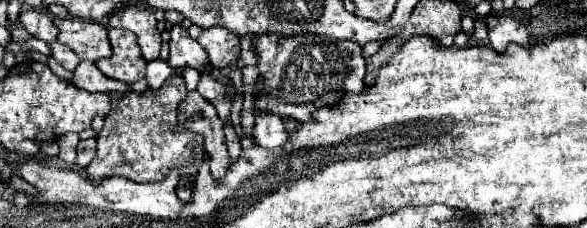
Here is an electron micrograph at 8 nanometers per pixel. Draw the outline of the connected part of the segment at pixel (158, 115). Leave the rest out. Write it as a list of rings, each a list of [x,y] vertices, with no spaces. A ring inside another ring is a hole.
[[[170,75],[170,79],[156,91],[146,89],[142,93],[110,93],[112,109],[104,119],[104,127],[98,133],[98,151],[92,163],[86,167],[92,181],[100,177],[128,177],[132,181],[162,181],[170,169],[178,169],[181,179],[177,195],[182,201],[188,201],[188,183],[196,175],[204,143],[196,133],[172,133],[170,127],[176,125],[178,103],[184,99],[186,85],[180,75]]]

